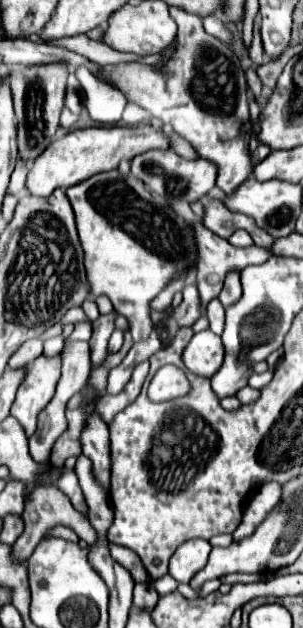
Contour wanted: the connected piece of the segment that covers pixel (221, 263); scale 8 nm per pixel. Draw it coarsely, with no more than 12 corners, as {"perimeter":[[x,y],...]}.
{"perimeter":[[192,224],[198,242],[202,314],[220,294],[230,270],[266,262],[266,248],[230,246],[204,224]]}

